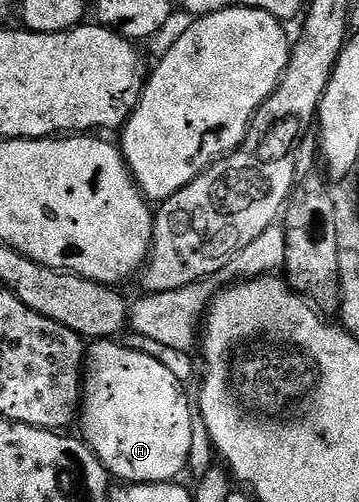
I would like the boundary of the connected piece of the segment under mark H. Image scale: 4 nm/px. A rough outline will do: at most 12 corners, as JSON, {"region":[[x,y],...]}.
{"region":[[86,346],[82,440],[116,482],[184,475],[193,401],[157,359]]}

